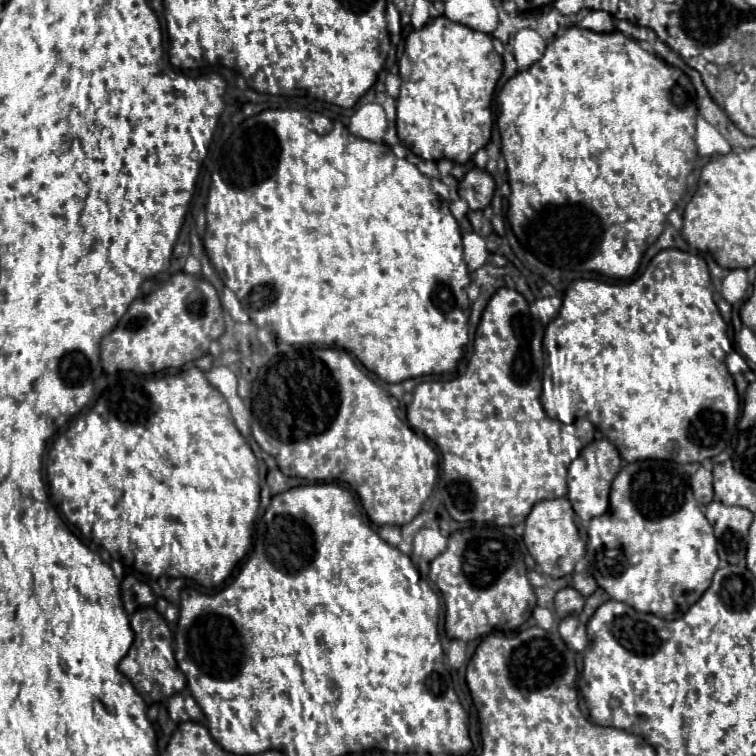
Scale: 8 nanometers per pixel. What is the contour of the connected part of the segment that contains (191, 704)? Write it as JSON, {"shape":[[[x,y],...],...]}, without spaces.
{"shape":[[[188,696],[188,698],[186,698],[186,704],[184,704],[184,708],[186,708],[186,712],[188,712],[190,720],[194,720],[194,722],[204,722],[204,714],[202,714],[200,706],[196,704],[196,700],[194,700],[192,696]]]}

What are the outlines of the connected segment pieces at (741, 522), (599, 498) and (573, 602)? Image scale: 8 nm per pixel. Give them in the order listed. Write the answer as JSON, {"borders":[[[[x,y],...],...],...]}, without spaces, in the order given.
{"borders":[[[[712,500],[706,508],[706,518],[714,526],[718,540],[718,556],[728,564],[738,564],[746,556],[748,528],[754,514],[740,506],[726,506],[718,500]]],[[[600,438],[600,440],[594,440],[592,444],[588,444],[580,452],[580,456],[570,464],[567,472],[566,497],[570,500],[570,492],[572,492],[572,508],[584,522],[590,522],[594,516],[600,516],[606,512],[610,484],[616,478],[616,474],[620,472],[620,466],[622,466],[622,458],[620,458],[618,450],[606,438]]],[[[562,588],[556,598],[554,598],[554,606],[556,606],[556,614],[558,618],[570,616],[570,614],[580,614],[582,606],[584,606],[584,596],[574,590],[574,588]]]]}

